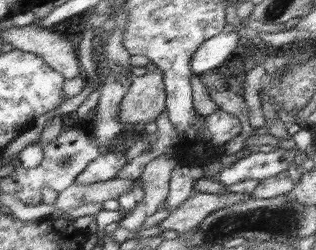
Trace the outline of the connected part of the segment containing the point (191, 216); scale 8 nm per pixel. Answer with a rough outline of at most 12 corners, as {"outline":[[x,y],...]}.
{"outline":[[196,192],[155,226],[192,232],[213,211],[251,194]]}

